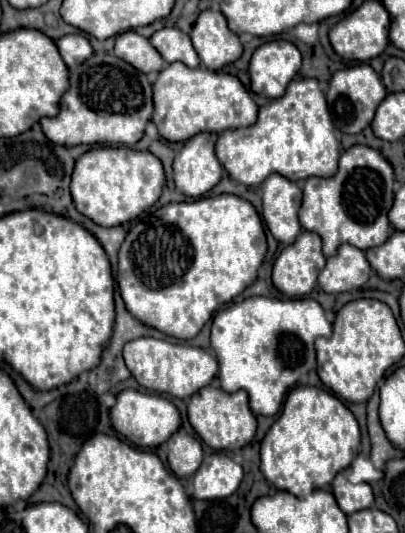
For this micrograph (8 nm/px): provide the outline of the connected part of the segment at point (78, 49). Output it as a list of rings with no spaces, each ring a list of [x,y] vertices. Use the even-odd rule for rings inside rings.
[[[82,34],[62,36],[60,40],[56,40],[56,46],[58,46],[58,52],[60,52],[60,56],[68,68],[82,64],[92,54],[92,46]]]

